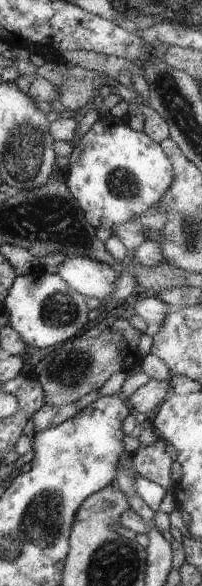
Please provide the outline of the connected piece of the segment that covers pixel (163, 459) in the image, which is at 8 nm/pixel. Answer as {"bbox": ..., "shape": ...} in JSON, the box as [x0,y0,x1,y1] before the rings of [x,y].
{"bbox":[132,440,176,488],"shape":[[[158,440],[154,446],[148,448],[140,446],[132,453],[132,462],[138,474],[146,476],[148,480],[173,488],[176,483],[172,480],[172,458],[166,452],[168,441]]]}

